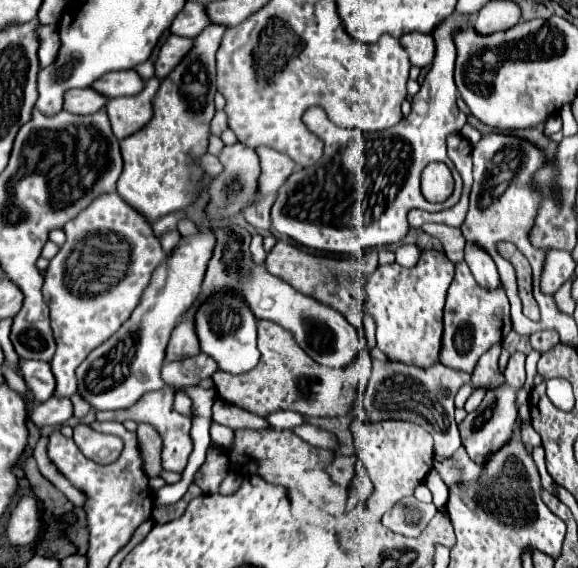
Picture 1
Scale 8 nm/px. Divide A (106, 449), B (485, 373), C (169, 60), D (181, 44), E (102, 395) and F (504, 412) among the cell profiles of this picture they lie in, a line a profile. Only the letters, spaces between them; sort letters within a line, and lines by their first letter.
A
B
C D
E
F

